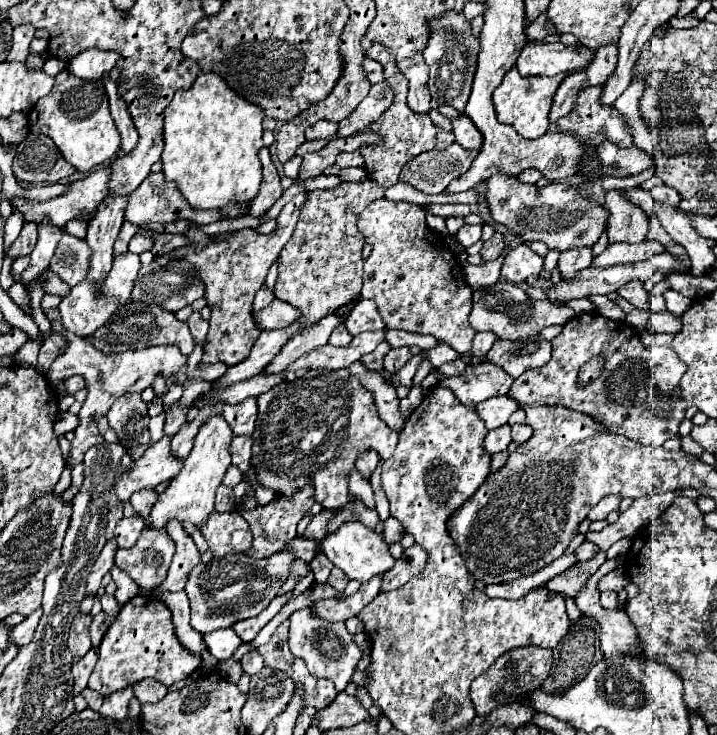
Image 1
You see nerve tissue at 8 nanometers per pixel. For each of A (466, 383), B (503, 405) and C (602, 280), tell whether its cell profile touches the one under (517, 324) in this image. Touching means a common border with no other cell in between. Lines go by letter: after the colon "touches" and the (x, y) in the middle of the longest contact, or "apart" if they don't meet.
A: apart
B: apart
C: touches (553, 302)

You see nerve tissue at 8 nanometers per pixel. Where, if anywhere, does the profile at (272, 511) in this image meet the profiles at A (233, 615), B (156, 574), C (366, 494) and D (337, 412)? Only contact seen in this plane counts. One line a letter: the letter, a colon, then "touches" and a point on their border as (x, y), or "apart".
A: touches (264, 557)
B: apart
C: apart
D: touches (300, 489)

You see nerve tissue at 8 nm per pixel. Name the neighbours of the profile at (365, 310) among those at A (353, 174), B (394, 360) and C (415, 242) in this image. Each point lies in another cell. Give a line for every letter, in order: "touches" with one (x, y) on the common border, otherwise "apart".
A: apart
B: apart
C: touches (377, 308)

